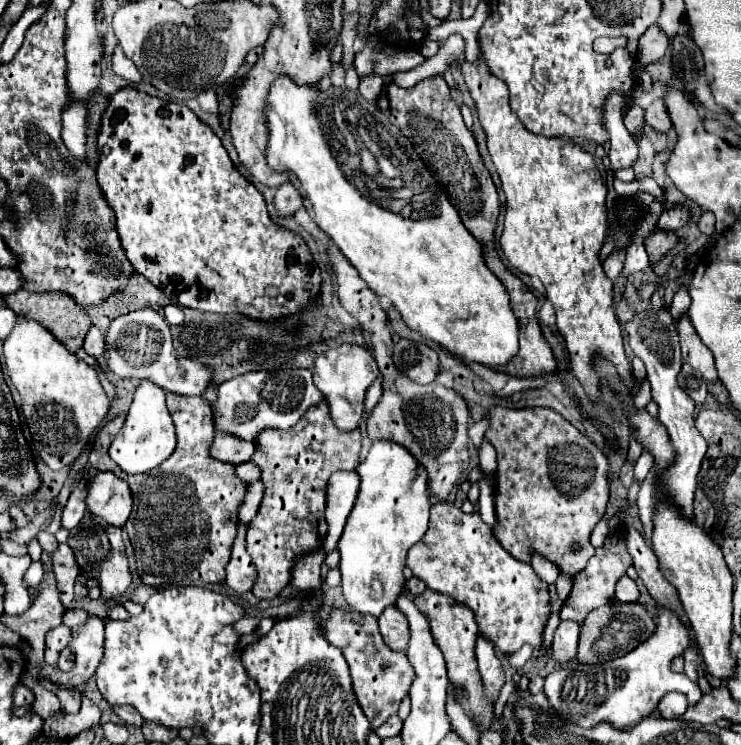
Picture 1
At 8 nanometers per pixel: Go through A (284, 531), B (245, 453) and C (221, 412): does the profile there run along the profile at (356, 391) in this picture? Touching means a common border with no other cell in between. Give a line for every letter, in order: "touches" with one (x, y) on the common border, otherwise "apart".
A: touches (333, 419)
B: apart
C: touches (315, 385)

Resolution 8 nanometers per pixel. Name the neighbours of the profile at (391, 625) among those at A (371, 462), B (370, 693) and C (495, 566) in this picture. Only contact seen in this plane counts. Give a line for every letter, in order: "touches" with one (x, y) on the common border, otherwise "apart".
A: touches (385, 609)
B: touches (383, 639)
C: apart

